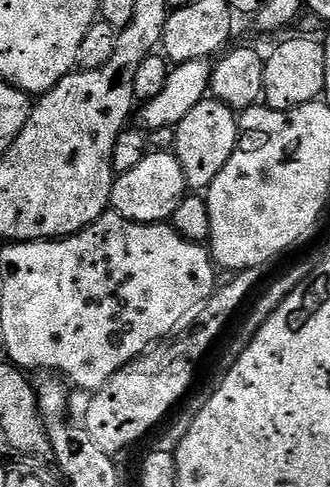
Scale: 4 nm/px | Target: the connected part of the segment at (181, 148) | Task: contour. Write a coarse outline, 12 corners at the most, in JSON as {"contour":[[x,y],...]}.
{"contour":[[206,99],[175,126],[186,186],[208,190],[237,150],[238,114]]}

